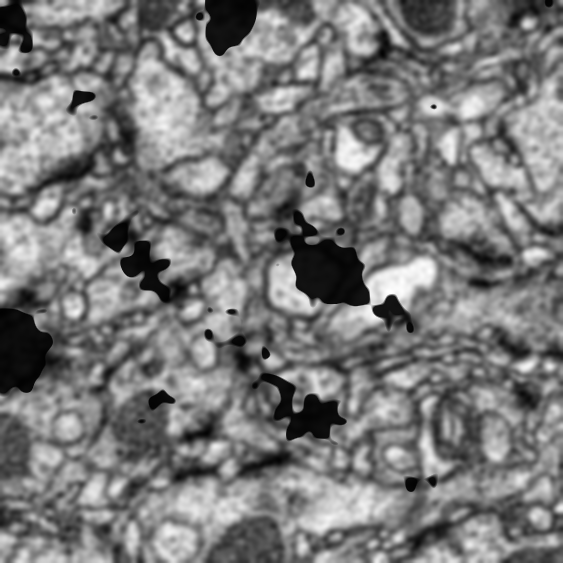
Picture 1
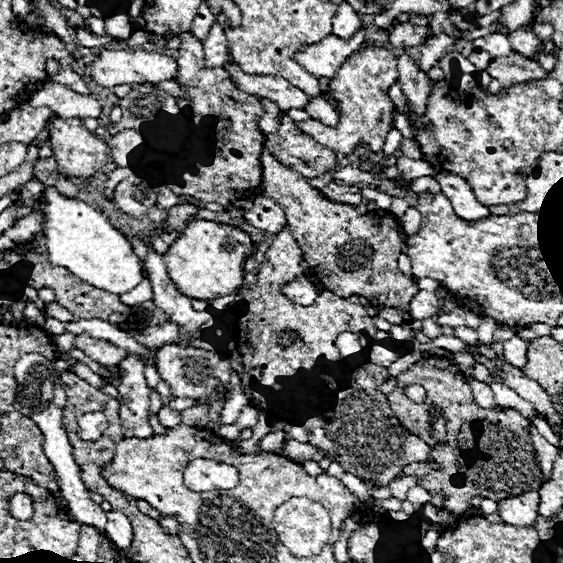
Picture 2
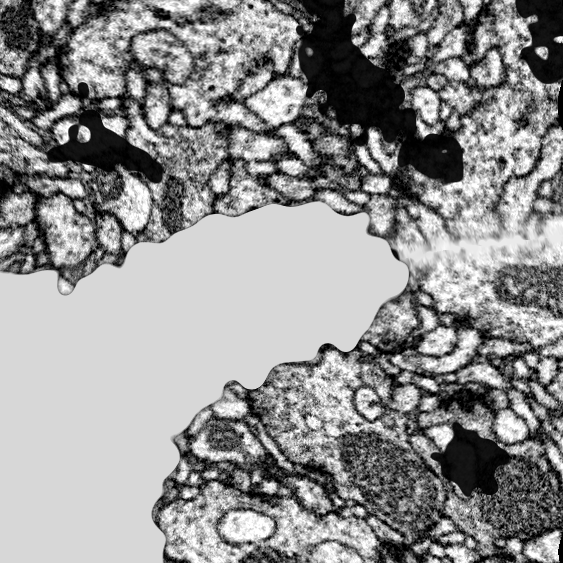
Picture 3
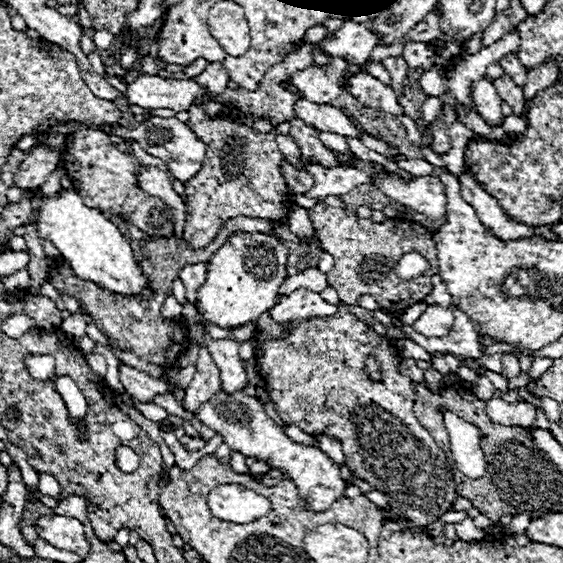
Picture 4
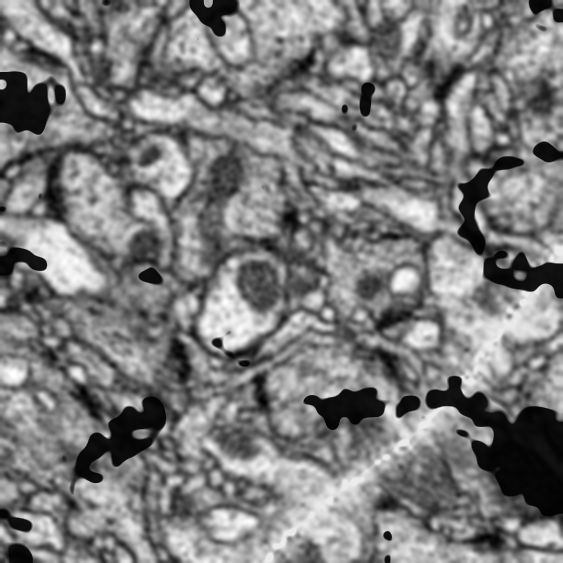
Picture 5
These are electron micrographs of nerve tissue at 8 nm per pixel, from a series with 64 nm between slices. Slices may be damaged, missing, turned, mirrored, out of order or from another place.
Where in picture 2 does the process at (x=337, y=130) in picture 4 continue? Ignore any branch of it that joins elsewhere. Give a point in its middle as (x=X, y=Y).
(x=273, y=89)

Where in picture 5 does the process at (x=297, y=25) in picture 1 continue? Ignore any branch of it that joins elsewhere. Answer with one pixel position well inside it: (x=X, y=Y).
(x=284, y=11)

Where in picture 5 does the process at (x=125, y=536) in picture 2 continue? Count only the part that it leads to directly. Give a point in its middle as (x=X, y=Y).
(x=124, y=558)

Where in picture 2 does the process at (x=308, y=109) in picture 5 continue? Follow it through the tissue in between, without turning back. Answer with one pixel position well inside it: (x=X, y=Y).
(x=324, y=60)

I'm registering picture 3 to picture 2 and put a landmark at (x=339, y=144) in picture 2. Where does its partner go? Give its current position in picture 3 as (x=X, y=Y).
(x=300, y=189)

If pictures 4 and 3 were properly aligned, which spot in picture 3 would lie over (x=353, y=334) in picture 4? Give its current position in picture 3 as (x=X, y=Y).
(x=345, y=375)

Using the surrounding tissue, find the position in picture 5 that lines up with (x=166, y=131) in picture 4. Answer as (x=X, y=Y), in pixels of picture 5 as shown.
(x=159, y=146)

